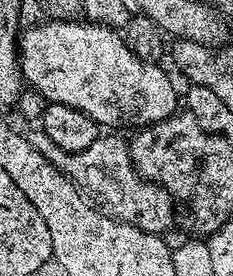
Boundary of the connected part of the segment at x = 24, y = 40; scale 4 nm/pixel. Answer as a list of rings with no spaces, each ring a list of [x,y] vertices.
[[[44,20],[41,26],[32,26],[28,31],[21,33],[18,38],[18,53],[20,55],[20,73],[27,85],[31,89],[36,90],[44,98],[45,103],[57,102],[58,104],[66,104],[78,108],[82,112],[86,112],[86,116],[90,116],[101,127],[105,122],[123,123],[129,120],[138,120],[146,122],[149,119],[158,118],[166,119],[172,113],[177,111],[178,96],[176,88],[169,76],[164,72],[163,65],[154,62],[144,62],[137,54],[124,42],[123,33],[117,32],[110,26],[101,26],[98,22],[89,22],[87,20],[73,20],[71,22],[53,22]]]

